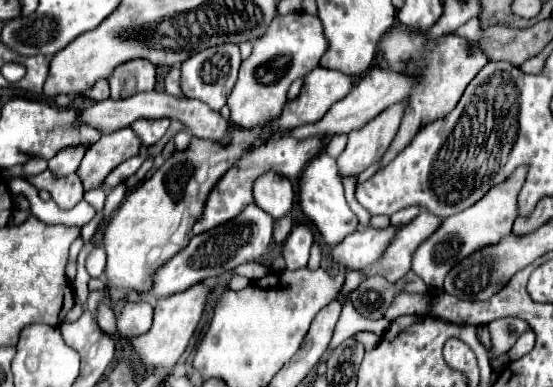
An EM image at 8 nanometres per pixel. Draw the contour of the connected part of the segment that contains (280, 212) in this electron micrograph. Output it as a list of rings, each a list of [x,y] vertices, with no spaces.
[[[262,174],[254,182],[254,202],[274,218],[288,214],[294,206],[294,186],[282,174]]]

